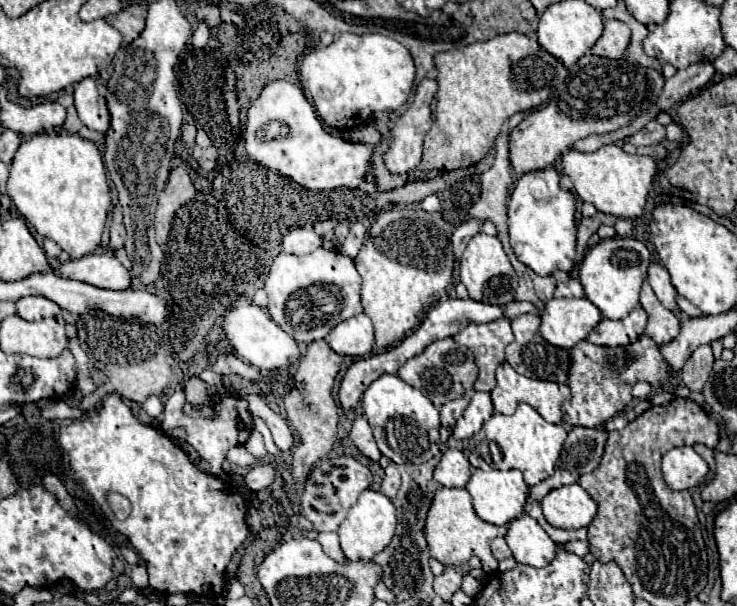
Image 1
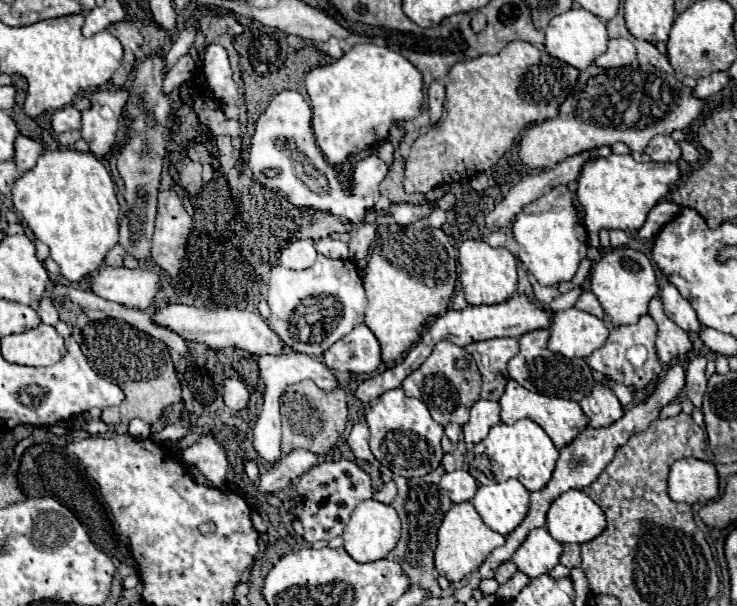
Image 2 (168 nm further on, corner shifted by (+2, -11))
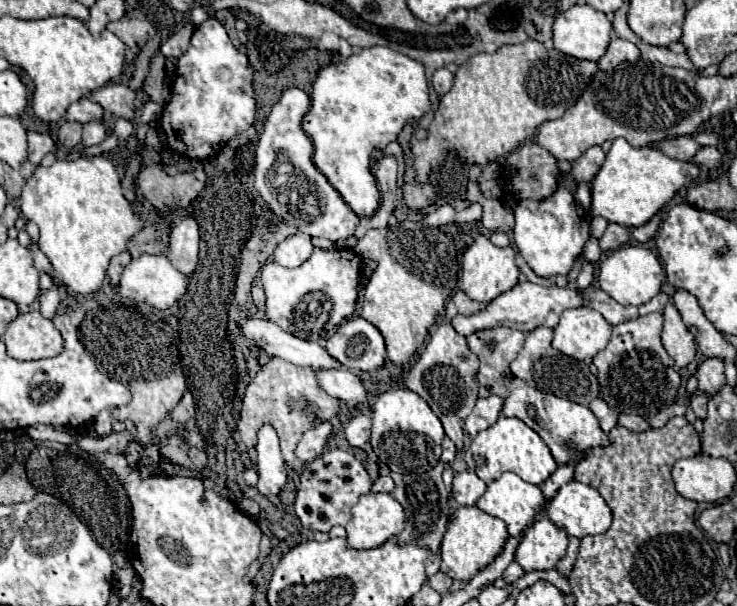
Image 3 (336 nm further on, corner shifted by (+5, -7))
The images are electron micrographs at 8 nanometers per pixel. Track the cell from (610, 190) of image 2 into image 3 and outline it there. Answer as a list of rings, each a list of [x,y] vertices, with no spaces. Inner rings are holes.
[[[624,138],[612,142],[606,162],[596,174],[592,184],[592,216],[602,216],[608,222],[616,222],[628,228],[644,226],[654,214],[658,214],[680,188],[700,176],[700,170],[694,162],[682,162],[666,156],[654,146],[634,148]]]

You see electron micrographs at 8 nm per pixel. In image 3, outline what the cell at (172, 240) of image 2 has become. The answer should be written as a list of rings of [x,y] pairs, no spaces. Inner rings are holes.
[[[194,218],[180,220],[170,232],[168,260],[184,276],[190,276],[198,264],[198,248],[200,248],[200,230],[196,220]]]

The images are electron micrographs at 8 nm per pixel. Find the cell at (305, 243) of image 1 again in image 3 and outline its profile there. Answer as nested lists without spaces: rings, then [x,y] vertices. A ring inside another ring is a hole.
[[[296,232],[276,246],[274,262],[282,264],[282,266],[288,266],[288,268],[296,268],[310,258],[312,250],[314,250],[314,246],[310,242],[310,236],[302,234],[302,232]]]

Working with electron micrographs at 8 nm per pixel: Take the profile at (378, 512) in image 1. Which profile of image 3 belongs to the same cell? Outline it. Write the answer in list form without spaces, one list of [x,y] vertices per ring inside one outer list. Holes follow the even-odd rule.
[[[364,494],[352,508],[352,520],[346,524],[348,544],[358,550],[382,546],[404,528],[406,514],[392,494]]]

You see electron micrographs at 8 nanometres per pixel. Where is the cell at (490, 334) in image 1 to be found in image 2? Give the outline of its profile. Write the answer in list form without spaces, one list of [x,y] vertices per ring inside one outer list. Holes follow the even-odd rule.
[[[491,338],[483,342],[467,344],[465,350],[475,358],[483,388],[481,398],[483,400],[499,400],[505,382],[507,382],[507,362],[519,352],[519,342],[515,338]]]

